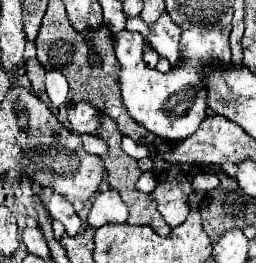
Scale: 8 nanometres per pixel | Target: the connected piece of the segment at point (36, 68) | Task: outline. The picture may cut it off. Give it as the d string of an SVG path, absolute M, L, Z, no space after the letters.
M30 59L30 61L26 61L26 75L28 75L28 79L30 79L30 83L32 83L32 91L36 93L36 95L42 95L44 93L44 67L40 65L40 61L38 59Z

